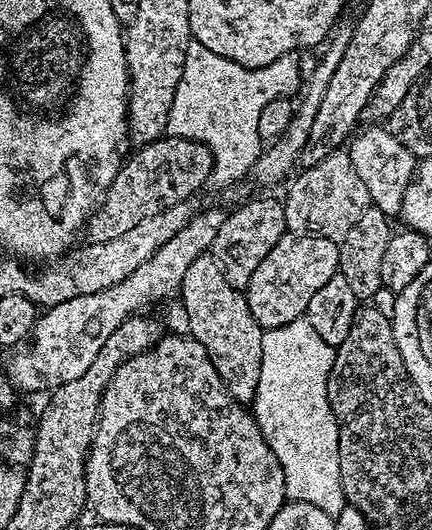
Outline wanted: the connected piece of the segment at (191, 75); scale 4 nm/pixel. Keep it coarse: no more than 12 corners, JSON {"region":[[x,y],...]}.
{"region":[[187,41],[166,133],[206,145],[209,188],[253,170],[272,99],[299,92],[296,58],[249,69]]}

